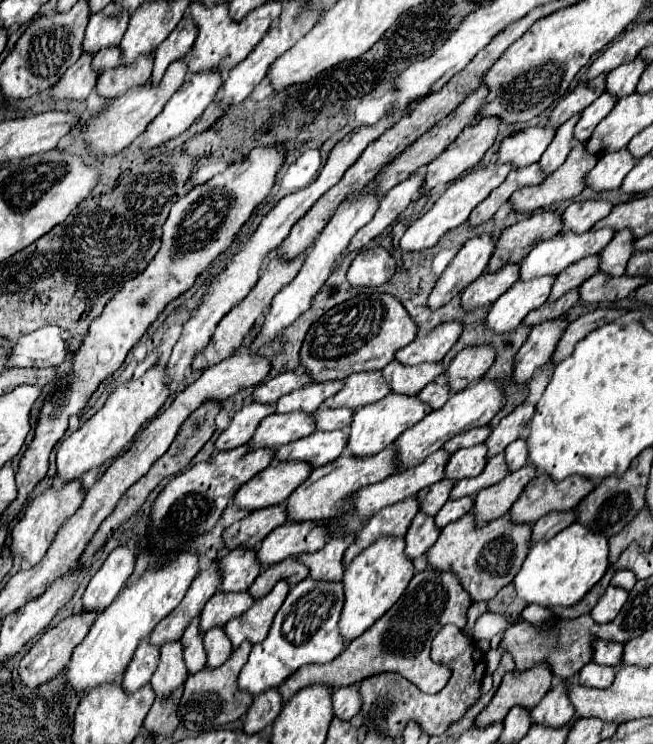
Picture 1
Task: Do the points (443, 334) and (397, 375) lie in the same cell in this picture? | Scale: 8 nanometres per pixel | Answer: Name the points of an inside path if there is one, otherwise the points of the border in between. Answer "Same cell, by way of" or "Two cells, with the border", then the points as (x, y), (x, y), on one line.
Two cells, with the border (394, 361), (397, 361), (400, 365), (405, 366), (416, 366), (424, 363), (442, 362)

